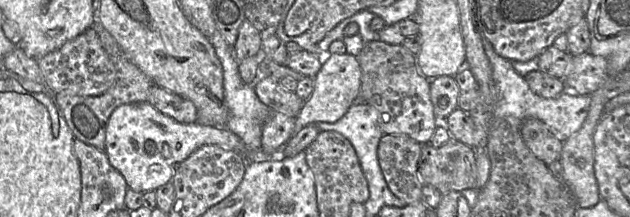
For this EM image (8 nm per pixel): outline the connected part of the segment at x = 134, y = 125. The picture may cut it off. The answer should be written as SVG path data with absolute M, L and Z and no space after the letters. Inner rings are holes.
M148 102L118 106L110 115L105 138L105 153L110 164L124 177L128 188L145 193L155 191L172 180L176 167L203 145L218 145L238 153L245 152L245 144L226 127L184 124L161 113ZM163 146L170 147L171 156L164 158Z

